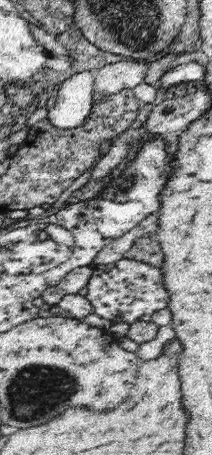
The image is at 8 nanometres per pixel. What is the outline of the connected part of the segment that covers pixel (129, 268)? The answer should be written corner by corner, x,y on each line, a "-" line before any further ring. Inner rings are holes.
126,256
113,264
93,266
93,275
90,277
86,288
88,288
88,293
85,297
93,306
93,313
106,318
106,320
111,320
113,323
128,322
131,325
136,320
140,320
144,314
154,314
157,310
169,306
169,292
164,286
161,268

